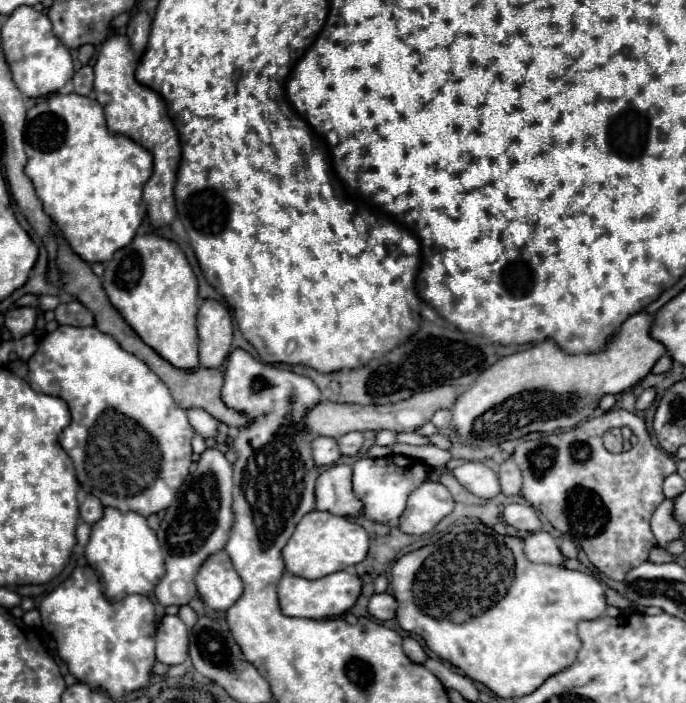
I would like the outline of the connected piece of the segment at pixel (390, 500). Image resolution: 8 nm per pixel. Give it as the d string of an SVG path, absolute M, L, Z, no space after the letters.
M391 454L387 458L359 458L353 464L353 490L357 492L357 496L361 496L365 504L363 516L381 524L391 524L399 520L409 494L417 490L423 482L439 482L439 474L423 462L407 456Z

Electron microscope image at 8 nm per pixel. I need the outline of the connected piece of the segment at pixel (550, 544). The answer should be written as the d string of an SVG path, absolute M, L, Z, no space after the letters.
M535 532L527 538L523 538L523 554L527 556L527 560L537 562L537 564L545 562L545 564L561 566L561 562L563 562L561 552L557 552L555 538L547 532Z

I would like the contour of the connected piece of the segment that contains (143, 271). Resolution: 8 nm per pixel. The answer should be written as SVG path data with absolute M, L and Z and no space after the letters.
M157 234L135 236L135 240L121 248L107 264L103 288L123 320L161 358L179 370L199 368L195 326L197 278L175 242L169 242Z

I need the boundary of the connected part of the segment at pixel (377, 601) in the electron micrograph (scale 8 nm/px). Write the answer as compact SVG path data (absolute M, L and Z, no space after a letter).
M373 594L369 600L369 614L375 620L391 620L397 612L397 600L391 594Z

